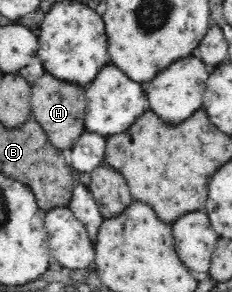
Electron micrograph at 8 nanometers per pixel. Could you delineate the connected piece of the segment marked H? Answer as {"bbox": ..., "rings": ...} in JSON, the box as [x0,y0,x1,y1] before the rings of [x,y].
{"bbox":[31,72,87,151],"rings":[[[46,72],[31,85],[31,114],[35,121],[41,126],[43,132],[48,138],[54,149],[63,151],[64,149],[74,147],[80,136],[85,131],[85,122],[83,114],[87,98],[85,89],[80,86],[66,86],[64,82],[54,82]]]}

